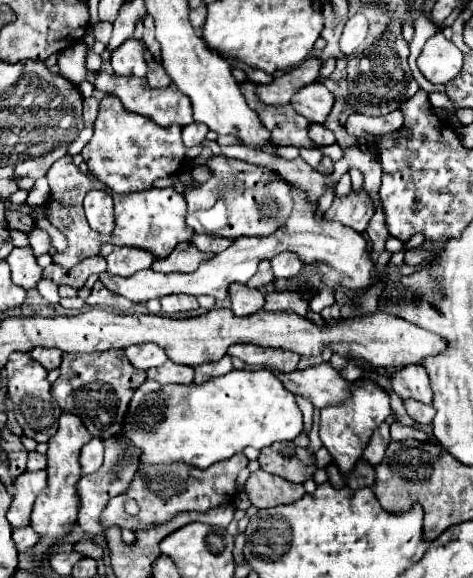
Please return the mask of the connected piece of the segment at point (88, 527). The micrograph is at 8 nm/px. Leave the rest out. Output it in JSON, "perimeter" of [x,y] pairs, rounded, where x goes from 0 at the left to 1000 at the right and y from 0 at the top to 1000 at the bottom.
{"perimeter":[[[228,758],[224,765],[224,785],[220,803],[186,824],[173,824],[165,834],[165,858],[169,858],[169,886],[165,886],[165,910],[195,931],[220,931],[224,913],[211,903],[211,889],[224,879],[228,865],[258,855],[283,824],[279,813],[266,813],[258,827],[241,827],[233,813],[241,810],[241,799],[249,799],[249,785],[258,785],[258,765],[241,765],[241,758]]]}

